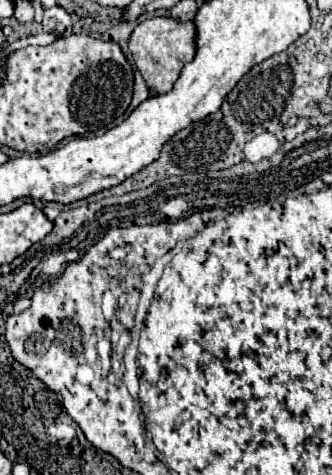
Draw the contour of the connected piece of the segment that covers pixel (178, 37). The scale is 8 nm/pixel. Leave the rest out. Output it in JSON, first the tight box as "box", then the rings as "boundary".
{"box":[128,18,196,94],"boundary":[[[148,18],[134,28],[128,38],[128,48],[146,86],[156,94],[166,94],[174,86],[182,66],[190,62],[196,54],[194,22],[178,22],[172,18]]]}

